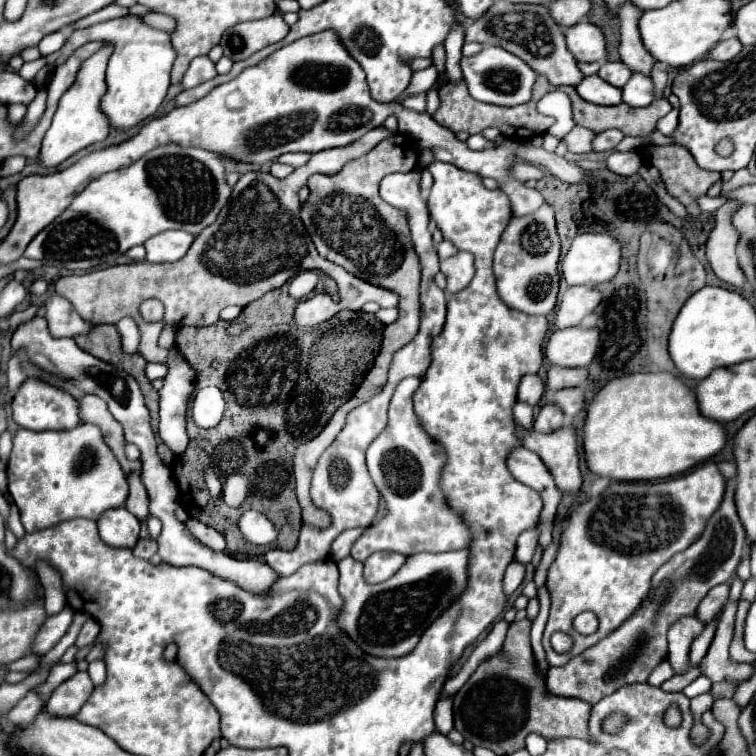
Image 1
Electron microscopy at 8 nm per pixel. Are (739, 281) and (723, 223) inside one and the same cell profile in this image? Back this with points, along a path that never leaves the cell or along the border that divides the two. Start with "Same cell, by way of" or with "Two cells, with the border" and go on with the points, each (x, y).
Same cell, by way of (738, 280)

